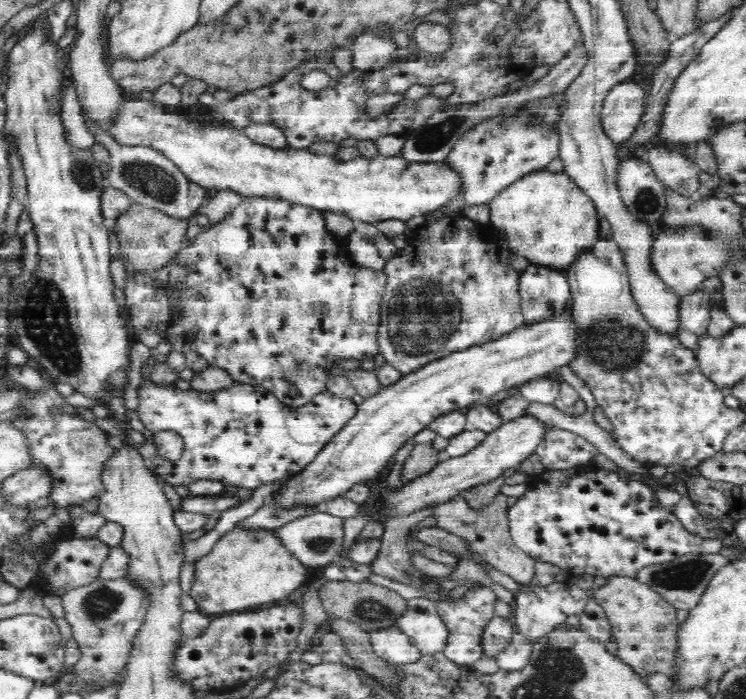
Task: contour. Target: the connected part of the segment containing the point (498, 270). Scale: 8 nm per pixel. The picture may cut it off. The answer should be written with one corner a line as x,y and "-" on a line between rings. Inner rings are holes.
434,210
426,212
426,214
420,218
420,222
415,227
414,232
408,230
408,234
410,234
409,241
399,241
399,248
394,250
394,256
386,261
383,267
387,283
381,302
381,325
379,326
378,344
381,354
385,358
385,362
388,365
392,365
395,369
398,369
404,375
412,374
432,361
448,357
449,354
472,348
472,346
480,346
487,342
498,340
498,338
505,337
513,333
514,330
518,330
525,325
521,311
521,296
519,293
521,274
518,273
516,269
508,267
508,265
504,265
504,263
498,261
499,245
496,230
494,230
490,224
479,225
473,222
473,220
466,217
462,210
438,216
438,218
436,218
434,214
430,214
429,216
428,214
431,211

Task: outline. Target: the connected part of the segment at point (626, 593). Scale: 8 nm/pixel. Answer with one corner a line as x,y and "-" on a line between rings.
614,576
607,581
594,591
593,598
604,608
612,626
611,638
618,645
617,656
642,677
652,672
670,674
678,632
677,609
650,586
638,583
635,577

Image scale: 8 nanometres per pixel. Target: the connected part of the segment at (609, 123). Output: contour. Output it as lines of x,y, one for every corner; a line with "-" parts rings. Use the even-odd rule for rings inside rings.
629,81
614,88
606,97
601,127
615,145
624,146
638,128
643,118
644,94
642,84

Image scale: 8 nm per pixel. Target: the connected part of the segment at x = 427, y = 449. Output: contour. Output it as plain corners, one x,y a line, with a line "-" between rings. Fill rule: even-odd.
418,443
404,462
401,478
407,482
433,470
442,462
442,449
427,443

